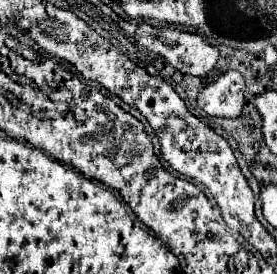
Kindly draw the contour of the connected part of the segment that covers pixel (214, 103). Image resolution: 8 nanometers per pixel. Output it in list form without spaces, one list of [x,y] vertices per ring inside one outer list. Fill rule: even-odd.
[[[227,71],[207,85],[199,97],[199,107],[213,117],[239,117],[245,103],[245,79],[239,71]]]

